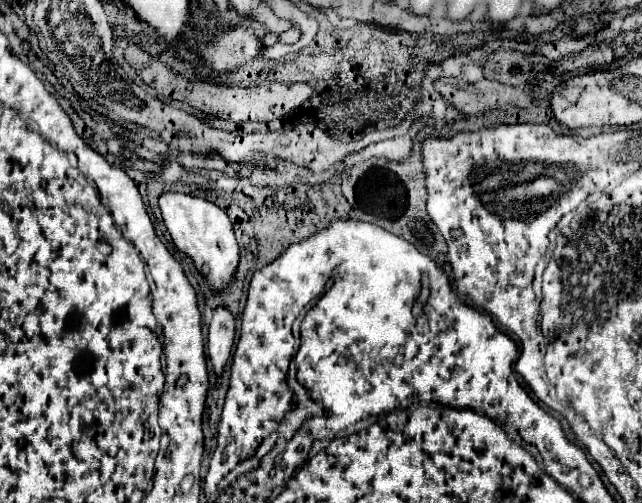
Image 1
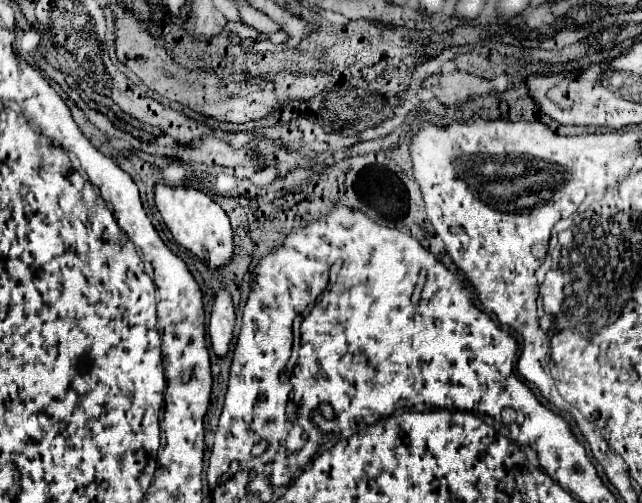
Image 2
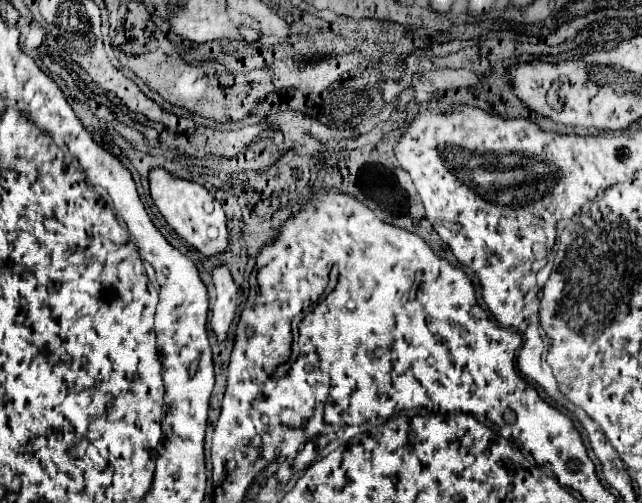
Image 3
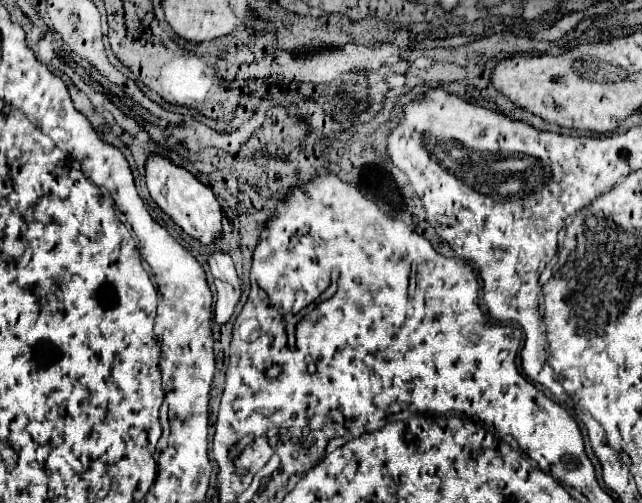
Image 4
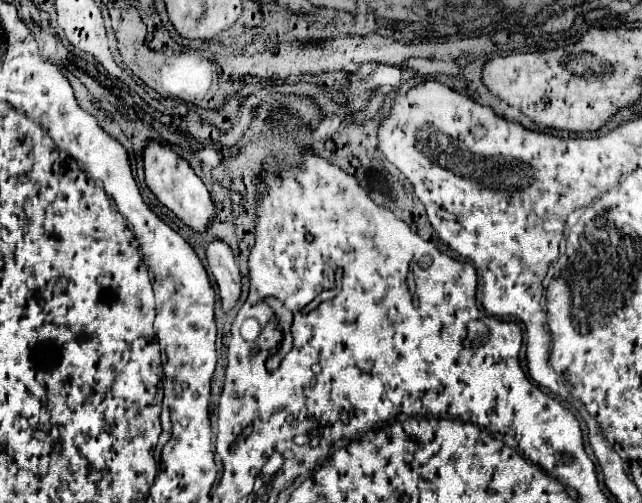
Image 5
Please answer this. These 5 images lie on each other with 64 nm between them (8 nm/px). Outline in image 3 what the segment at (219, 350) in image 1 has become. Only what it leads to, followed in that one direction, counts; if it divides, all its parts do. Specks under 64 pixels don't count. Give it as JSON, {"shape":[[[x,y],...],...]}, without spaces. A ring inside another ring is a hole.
{"shape":[[[220,266],[212,272],[212,280],[216,286],[216,302],[212,308],[212,318],[210,318],[210,326],[212,332],[216,336],[218,342],[224,342],[230,330],[230,324],[236,316],[236,308],[238,308],[238,286],[234,284],[230,272],[226,266]]]}

